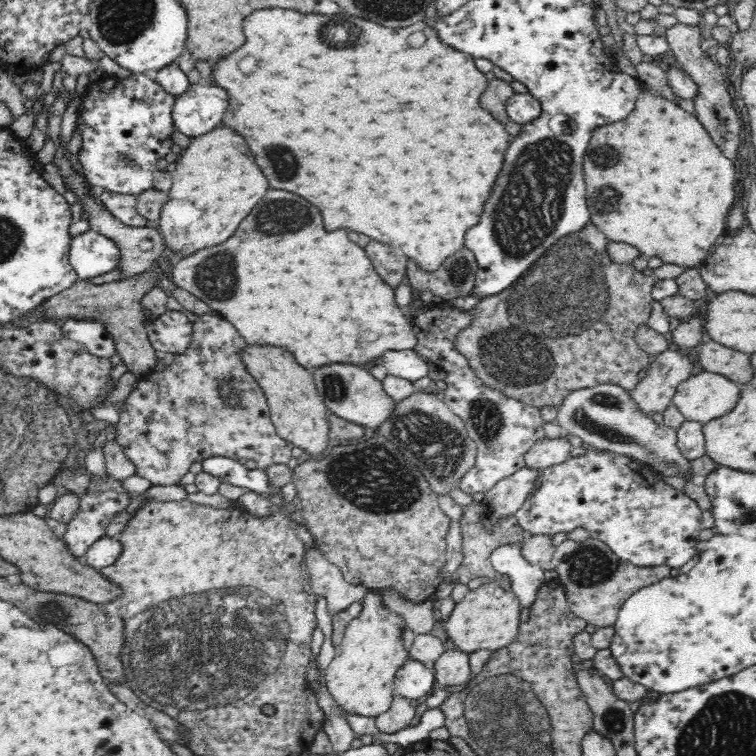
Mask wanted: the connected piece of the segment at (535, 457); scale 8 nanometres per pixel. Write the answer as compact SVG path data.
M564 434L555 439L544 437L535 442L526 452L526 466L540 472L542 469L569 459L572 448L574 448L573 445L565 438Z

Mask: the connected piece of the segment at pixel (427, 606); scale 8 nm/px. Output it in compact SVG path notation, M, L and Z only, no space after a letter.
M386 589L381 592L382 600L394 613L402 615L407 626L418 634L430 634L434 628L433 603L428 598L425 601L408 601L396 589Z

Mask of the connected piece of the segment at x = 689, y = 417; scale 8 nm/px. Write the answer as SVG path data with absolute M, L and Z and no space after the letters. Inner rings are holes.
M703 371L677 386L672 404L686 421L704 424L728 414L737 406L739 394L736 383L729 378Z

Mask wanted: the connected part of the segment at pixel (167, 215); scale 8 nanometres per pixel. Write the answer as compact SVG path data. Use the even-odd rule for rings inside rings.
M218 126L212 132L191 137L190 144L185 148L184 153L179 155L176 168L171 169L172 186L167 192L168 202L162 207L159 218L158 229L163 236L166 249L176 256L186 256L223 243L230 238L240 220L244 220L250 210L264 198L264 190L268 190L268 180L254 162L254 156L250 156L250 148L246 140L232 128Z

